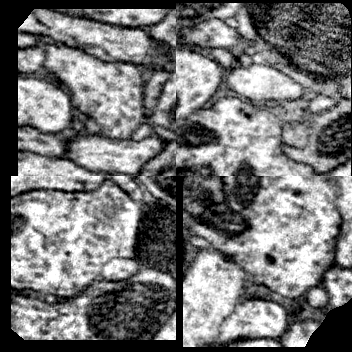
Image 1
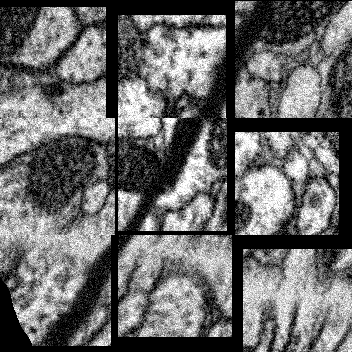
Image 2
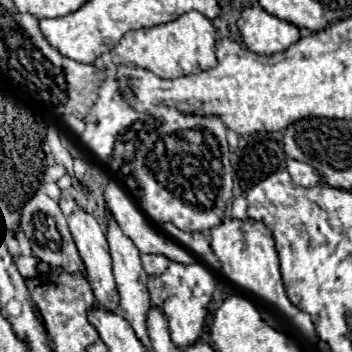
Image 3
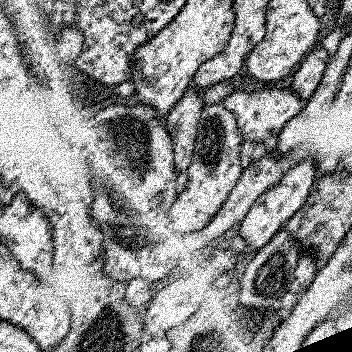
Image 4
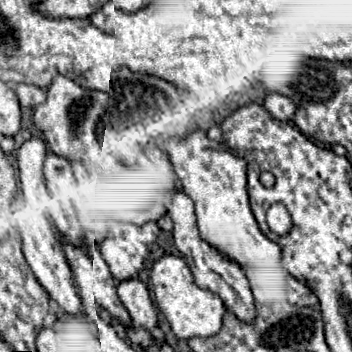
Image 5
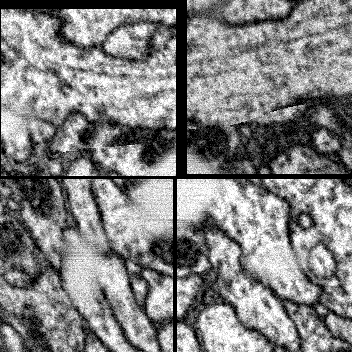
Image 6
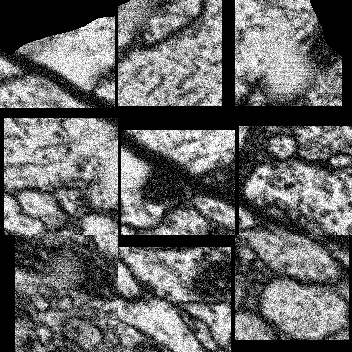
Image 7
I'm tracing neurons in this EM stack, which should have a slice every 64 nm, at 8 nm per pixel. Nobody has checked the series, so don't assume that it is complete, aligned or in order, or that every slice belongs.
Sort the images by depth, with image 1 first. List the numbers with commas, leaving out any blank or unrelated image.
1, 2, 3, 4, 5, 6, 7

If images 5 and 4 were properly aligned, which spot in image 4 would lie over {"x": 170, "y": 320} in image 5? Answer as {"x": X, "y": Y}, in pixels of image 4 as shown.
{"x": 307, "y": 43}

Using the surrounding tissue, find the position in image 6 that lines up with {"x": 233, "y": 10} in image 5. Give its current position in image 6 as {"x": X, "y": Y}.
{"x": 253, "y": 43}

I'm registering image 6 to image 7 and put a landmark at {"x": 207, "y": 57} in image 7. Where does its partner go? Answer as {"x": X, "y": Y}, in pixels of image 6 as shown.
{"x": 274, "y": 59}

